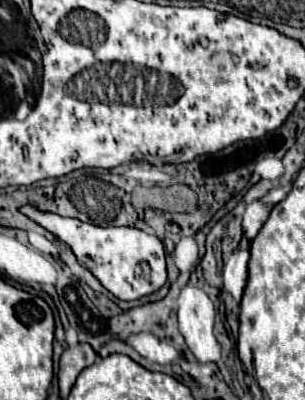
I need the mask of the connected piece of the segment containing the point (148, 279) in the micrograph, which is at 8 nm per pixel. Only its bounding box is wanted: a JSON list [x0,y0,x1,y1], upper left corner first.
[20,205,166,299]

